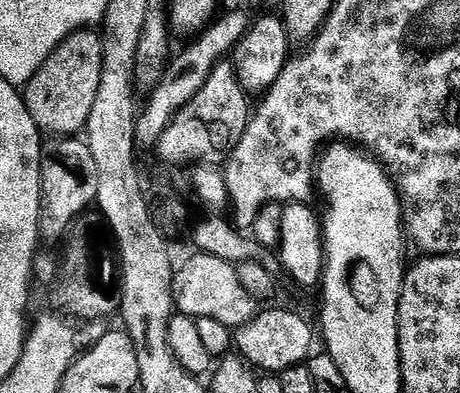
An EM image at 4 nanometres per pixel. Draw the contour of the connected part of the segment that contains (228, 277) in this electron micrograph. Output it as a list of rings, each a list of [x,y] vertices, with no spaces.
[[[197,252],[194,256],[196,257],[190,258],[181,269],[179,266],[175,270],[171,292],[175,308],[188,317],[218,319],[218,323],[228,326],[233,331],[239,329],[241,325],[250,323],[250,319],[254,319],[257,315],[258,301],[250,295],[250,291],[246,291],[246,287],[242,287],[242,283],[238,283],[235,264],[223,257],[215,257],[202,252]]]

